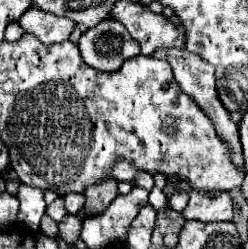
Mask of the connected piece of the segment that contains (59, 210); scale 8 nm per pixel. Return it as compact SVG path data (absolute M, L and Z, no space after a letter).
M56 198L56 200L46 208L46 214L48 214L50 218L54 218L56 222L62 222L62 218L68 214L66 208L64 208L64 200L62 200L62 198Z

